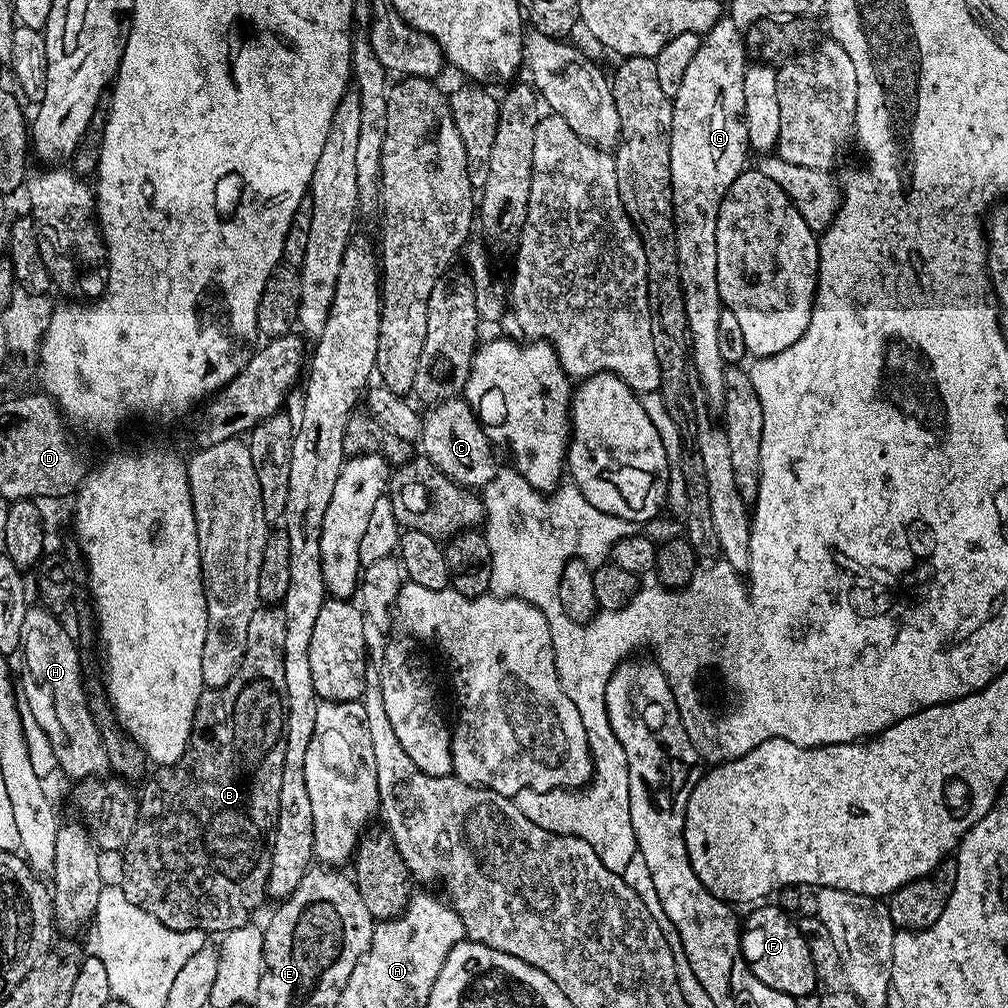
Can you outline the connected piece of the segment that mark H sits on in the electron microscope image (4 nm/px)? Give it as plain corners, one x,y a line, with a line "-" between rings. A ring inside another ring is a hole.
30,606
26,610
26,618
22,618
19,655
24,656
24,669
18,672
18,688
26,708
50,740
57,769
61,773
64,771
72,782
103,777
109,771
106,751
88,705
88,693
85,692
86,676
80,673
82,652
73,633
71,631
68,633
60,625
60,620
54,613
47,612
44,608

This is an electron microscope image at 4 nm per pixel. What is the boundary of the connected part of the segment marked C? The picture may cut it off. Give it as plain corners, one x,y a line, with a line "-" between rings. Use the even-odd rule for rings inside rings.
463,398
433,404
423,413
418,444
419,447
420,444
424,447
421,448
422,455
429,459
443,476
464,488
482,490
491,482
498,469
494,446
488,441
488,436
482,430
472,407

